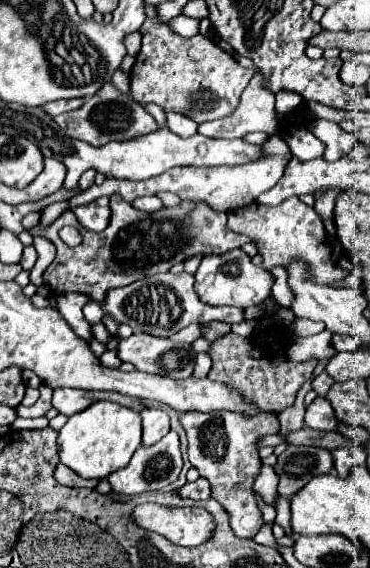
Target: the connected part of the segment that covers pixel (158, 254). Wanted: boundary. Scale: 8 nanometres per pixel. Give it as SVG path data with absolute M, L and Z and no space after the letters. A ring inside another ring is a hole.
M111 195L111 221L101 233L85 231L85 227L75 225L75 215L65 211L49 227L33 227L31 233L49 239L57 247L55 261L45 271L45 281L55 295L63 293L83 293L89 299L101 303L109 289L125 287L145 275L157 275L169 271L175 263L187 261L195 255L227 253L245 243L253 243L251 237L235 233L227 227L225 211L215 211L203 201L181 201L177 207L163 207L155 213L141 213L133 209L119 195ZM71 225L81 231L83 243L79 247L67 247L59 239L59 229Z

